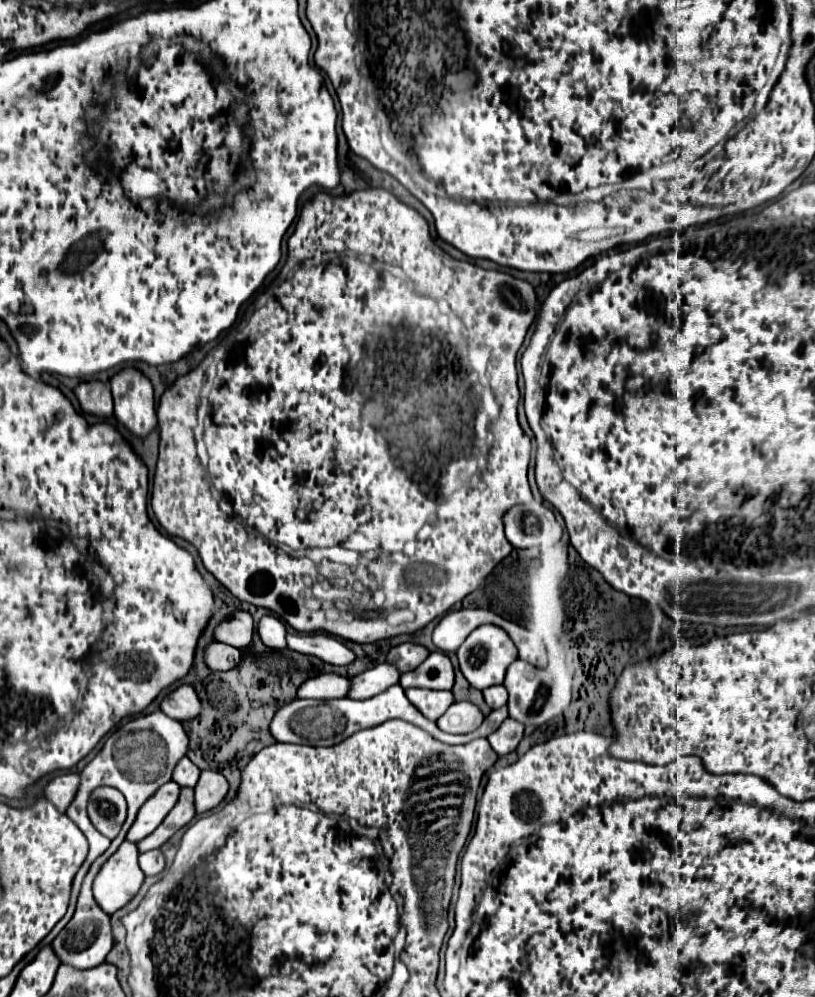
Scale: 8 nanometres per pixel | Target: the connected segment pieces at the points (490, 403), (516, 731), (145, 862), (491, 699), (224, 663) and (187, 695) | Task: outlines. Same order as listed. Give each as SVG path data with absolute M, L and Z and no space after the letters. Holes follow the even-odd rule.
M363 189L351 195L345 195L345 197L331 197L327 193L317 193L315 199L303 207L295 233L288 240L288 248L291 248L289 257L301 263L293 279L281 283L275 289L273 297L251 315L247 327L241 329L237 337L235 337L236 331L232 334L232 329L226 336L226 339L233 340L233 347L229 349L225 357L225 371L217 375L211 395L209 395L211 417L209 417L209 427L205 427L209 469L208 465L203 469L199 463L199 457L195 451L195 435L193 435L193 427L197 423L197 407L201 401L199 393L205 383L205 379L195 379L195 375L205 375L204 368L198 366L189 375L179 377L163 393L161 403L157 407L161 443L159 443L159 461L157 461L155 479L153 479L151 509L159 525L169 535L183 537L185 541L195 545L205 569L213 573L213 577L221 581L239 601L249 601L257 607L275 611L281 619L285 619L297 631L305 631L305 633L325 631L325 633L331 633L331 635L337 635L337 637L343 637L355 643L373 643L377 639L387 639L387 637L395 637L401 633L413 633L417 629L423 629L435 617L441 617L443 613L447 613L451 605L455 605L457 601L467 597L471 591L475 591L485 581L485 577L493 571L493 567L511 553L513 547L503 537L501 515L513 505L529 503L533 499L527 478L531 458L531 439L523 433L517 421L517 403L519 403L521 394L517 387L515 361L517 361L517 351L523 345L523 339L527 335L527 329L535 319L537 297L535 297L533 287L527 281L515 279L503 271L489 271L470 261L452 258L441 247L435 245L435 241L429 235L427 221L415 209L401 203L395 195L391 195L385 189ZM407 373L415 373L419 377L431 375L431 381L423 383L418 388L416 377L411 378ZM445 443L451 449L451 469L447 469L447 449L443 449ZM212 488L219 489L233 503L235 515L227 515L219 509L219 503L211 495Z
M507 717L501 723L501 727L495 733L491 733L487 739L489 739L489 743L497 755L507 755L507 753L517 749L521 737L523 737L523 725L515 719Z
M159 849L149 851L149 853L141 853L139 855L139 867L145 871L145 875L157 875L165 867L165 857Z
M503 685L487 687L487 689L483 689L483 695L485 695L485 703L491 709L499 709L499 707L503 707L507 703L507 689Z
M211 641L205 645L203 657L205 657L205 663L209 665L209 669L223 671L223 669L239 663L239 649L219 643L219 641Z
M179 685L163 701L161 711L177 721L187 721L199 715L199 697L191 685Z

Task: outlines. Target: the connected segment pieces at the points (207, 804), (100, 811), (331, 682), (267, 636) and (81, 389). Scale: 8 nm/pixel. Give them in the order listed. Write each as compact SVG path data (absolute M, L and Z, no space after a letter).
M201 771L201 777L195 785L195 809L197 813L205 813L213 807L217 807L221 803L221 799L225 797L229 785L227 779L223 779L223 775L219 775L217 771Z
M103 785L91 793L87 813L97 831L101 831L109 839L115 839L115 835L119 833L125 821L127 805L121 791L117 791L115 787Z
M325 673L307 679L297 689L297 697L311 697L311 699L339 699L347 695L347 677Z
M263 615L257 625L257 633L259 633L261 641L271 649L283 649L287 645L285 643L287 629L275 615Z
M99 381L79 383L75 387L75 397L81 409L95 417L111 417L113 415L113 397L111 389Z

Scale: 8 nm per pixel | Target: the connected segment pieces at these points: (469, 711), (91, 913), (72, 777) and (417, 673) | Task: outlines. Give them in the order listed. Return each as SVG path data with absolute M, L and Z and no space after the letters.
M453 703L437 721L445 733L469 733L483 723L481 711L473 703Z
M77 907L73 919L53 939L53 951L59 957L59 961L75 969L91 969L101 965L111 947L113 947L113 937L111 937L109 917L99 907Z
M63 773L53 777L47 785L45 785L45 797L59 809L65 813L65 809L69 807L71 799L75 797L75 787L79 787L79 775L77 773Z
M441 651L429 653L429 657L413 671L401 675L401 687L425 687L425 689L451 689L453 687L453 665Z

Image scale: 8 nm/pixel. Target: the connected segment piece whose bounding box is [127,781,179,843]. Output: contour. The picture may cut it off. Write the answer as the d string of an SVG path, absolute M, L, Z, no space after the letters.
M169 781L163 787L159 787L139 809L135 823L127 833L127 841L137 843L139 839L153 833L165 819L167 811L171 811L171 807L175 805L175 799L179 799L179 785L175 781Z

